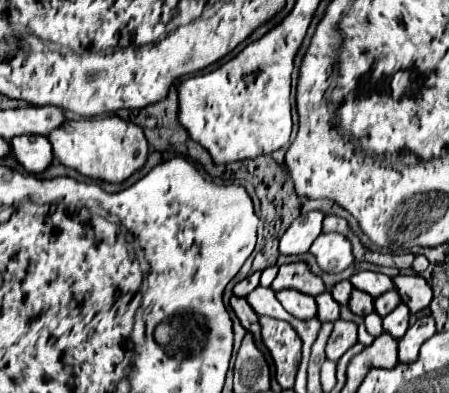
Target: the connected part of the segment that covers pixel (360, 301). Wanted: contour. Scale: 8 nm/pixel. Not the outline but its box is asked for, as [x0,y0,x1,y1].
[348,290,374,316]

